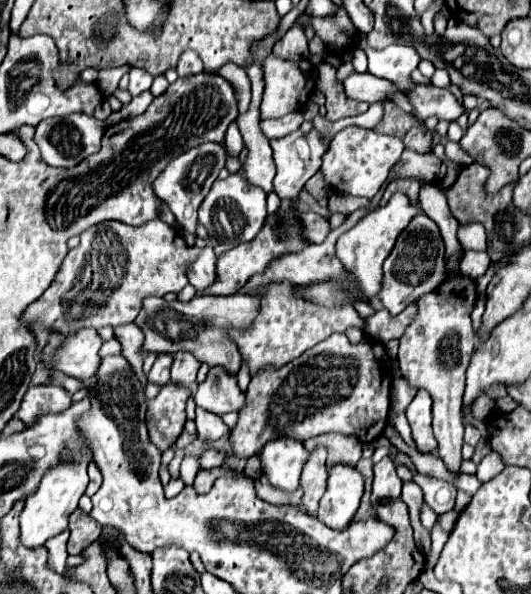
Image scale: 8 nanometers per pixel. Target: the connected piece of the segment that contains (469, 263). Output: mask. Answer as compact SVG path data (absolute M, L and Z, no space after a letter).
M466 251L460 263L460 273L470 279L478 279L486 273L490 265L490 257L486 251Z

